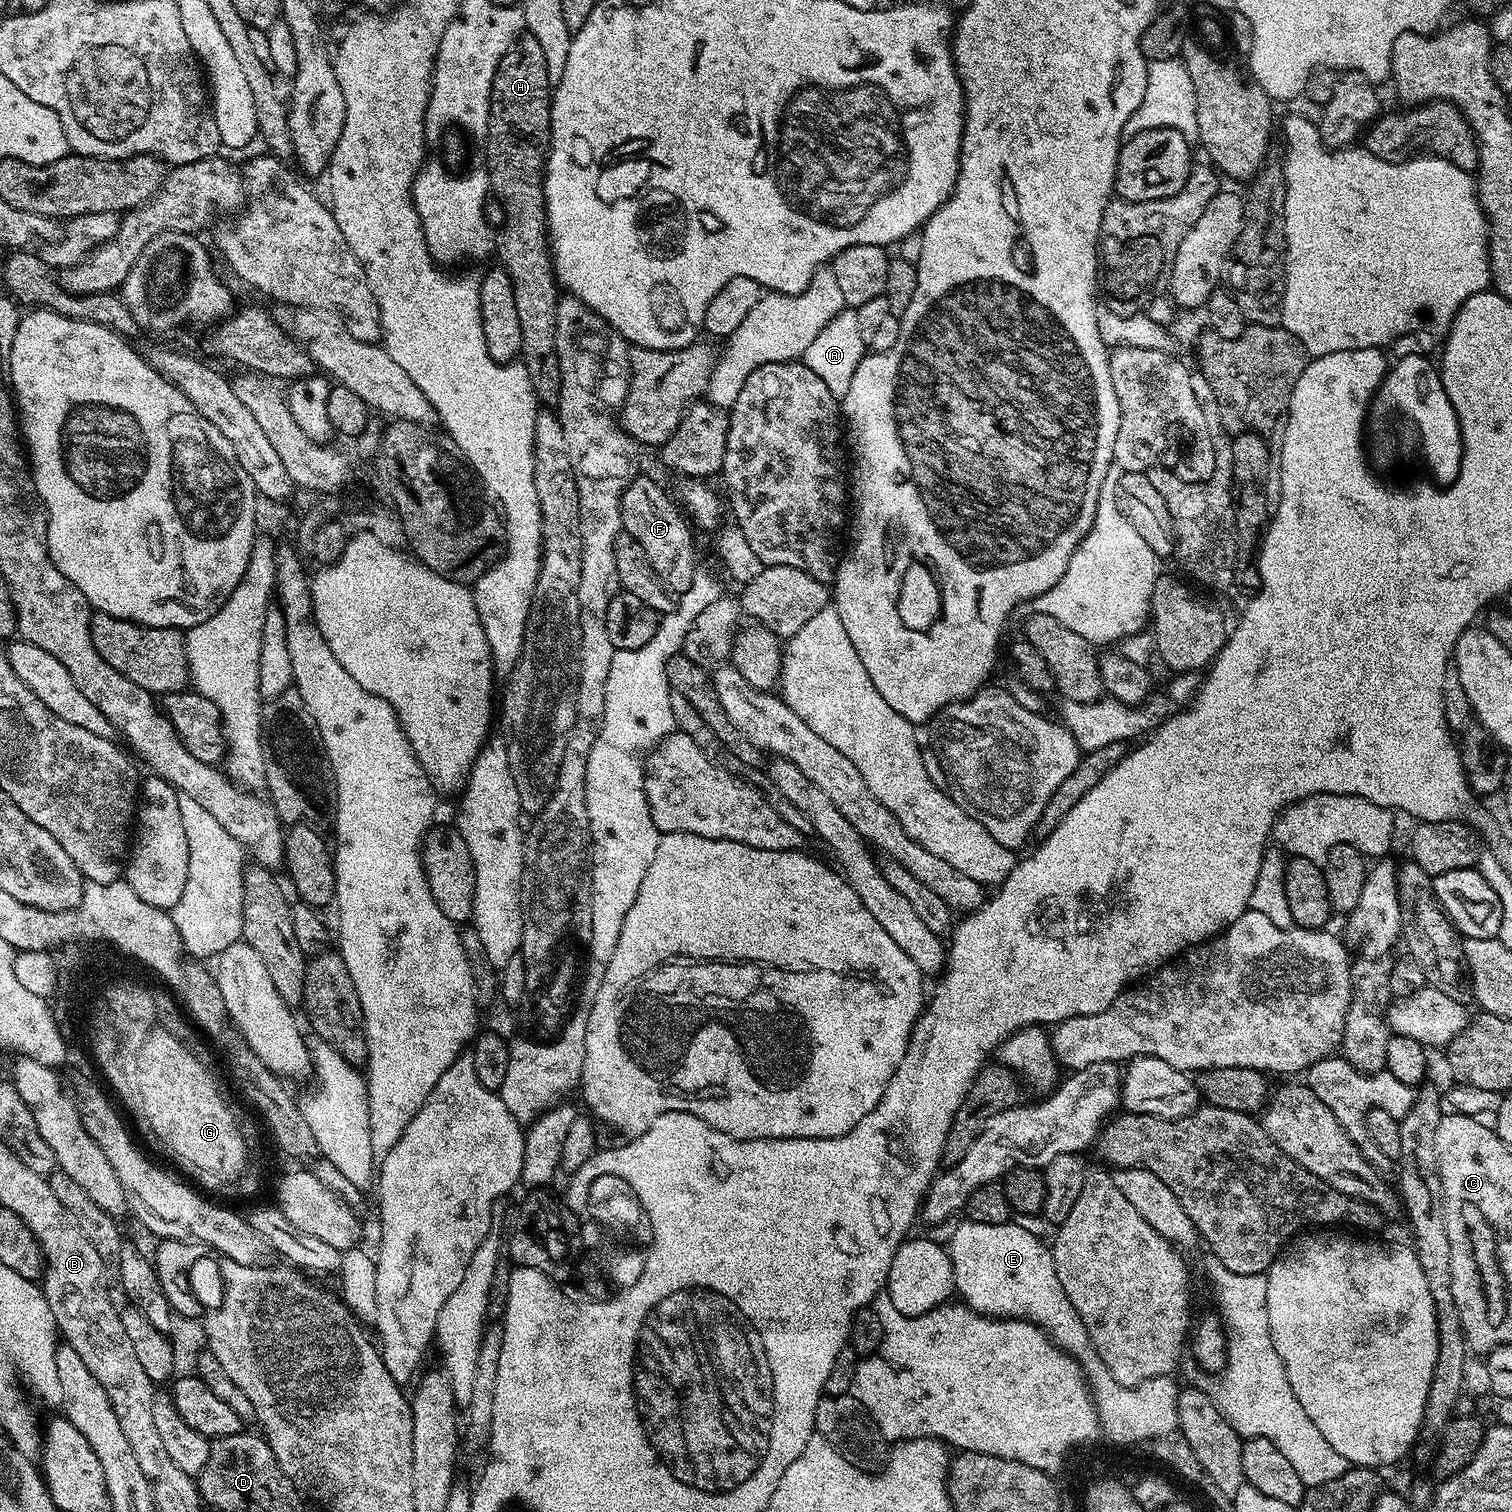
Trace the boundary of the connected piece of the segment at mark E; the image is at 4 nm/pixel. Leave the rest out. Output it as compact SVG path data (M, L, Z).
M967 1218L961 1221L947 1250L956 1279L955 1291L963 1303L975 1312L993 1318L1008 1318L1008 1310L1022 1310L1021 1320L1026 1320L1026 1314L1030 1314L1030 1318L1040 1316L1039 1322L1042 1322L1042 1329L1047 1333L1051 1328L1068 1328L1072 1320L1080 1320L1078 1310L1074 1310L1070 1298L1066 1298L1066 1290L1062 1290L1062 1282L1058 1282L1049 1245L1041 1237L1030 1234L1016 1222L990 1226L986 1222L974 1222Z

